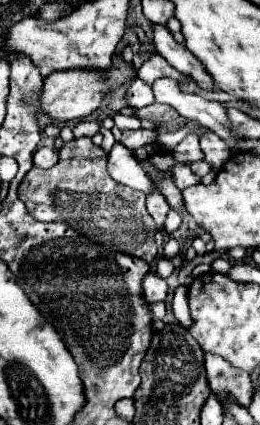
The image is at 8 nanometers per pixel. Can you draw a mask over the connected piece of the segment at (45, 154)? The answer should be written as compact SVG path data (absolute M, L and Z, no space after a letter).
M58 137L54 141L54 146L49 146L49 148L39 148L37 152L35 152L35 156L33 156L33 166L37 166L37 168L51 168L51 166L55 166L55 162L59 160L57 158L57 148L62 146L63 140Z

